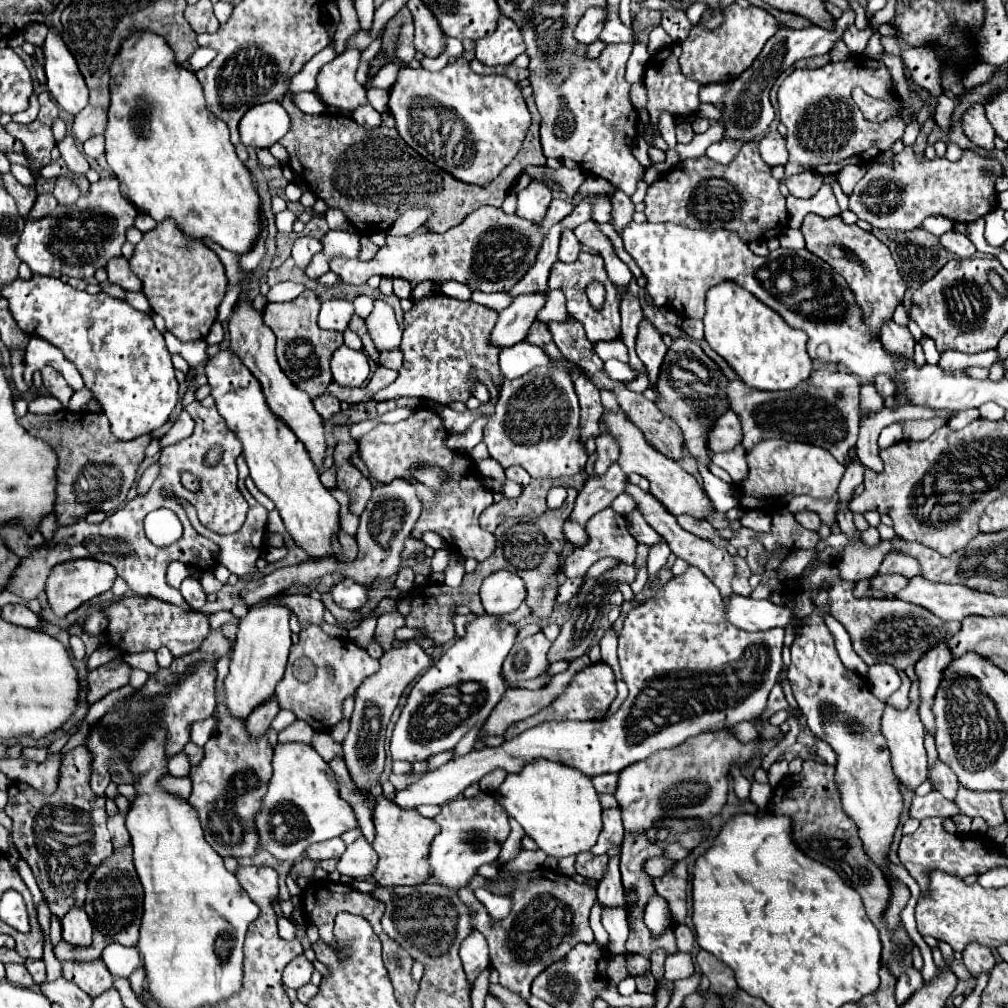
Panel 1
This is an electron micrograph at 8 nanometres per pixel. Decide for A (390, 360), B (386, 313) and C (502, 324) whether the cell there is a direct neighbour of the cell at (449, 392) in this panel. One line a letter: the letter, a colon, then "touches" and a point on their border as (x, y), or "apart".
A: touches (402, 358)
B: touches (401, 339)
C: touches (490, 332)

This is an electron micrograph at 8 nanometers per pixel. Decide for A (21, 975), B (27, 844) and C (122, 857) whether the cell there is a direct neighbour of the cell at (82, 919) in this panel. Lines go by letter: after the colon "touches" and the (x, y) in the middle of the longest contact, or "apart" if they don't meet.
A: apart
B: touches (71, 909)
C: touches (78, 946)

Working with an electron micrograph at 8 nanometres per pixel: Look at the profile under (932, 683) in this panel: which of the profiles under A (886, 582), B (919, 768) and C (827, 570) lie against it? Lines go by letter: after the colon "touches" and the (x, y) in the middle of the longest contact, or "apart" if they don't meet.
A: apart
B: touches (918, 704)
C: touches (929, 650)

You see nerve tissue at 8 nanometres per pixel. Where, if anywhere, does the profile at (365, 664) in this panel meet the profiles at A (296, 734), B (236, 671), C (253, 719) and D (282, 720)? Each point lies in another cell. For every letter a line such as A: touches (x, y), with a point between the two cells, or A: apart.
A: touches (306, 723)
B: touches (284, 670)
C: touches (278, 701)
D: touches (290, 711)

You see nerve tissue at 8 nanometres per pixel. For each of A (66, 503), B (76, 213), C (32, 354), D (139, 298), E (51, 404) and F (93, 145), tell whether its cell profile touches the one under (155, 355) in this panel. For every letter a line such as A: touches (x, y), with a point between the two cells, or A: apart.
A: touches (116, 434)
B: touches (46, 275)
C: touches (63, 354)
D: touches (137, 309)
E: apart
F: apart

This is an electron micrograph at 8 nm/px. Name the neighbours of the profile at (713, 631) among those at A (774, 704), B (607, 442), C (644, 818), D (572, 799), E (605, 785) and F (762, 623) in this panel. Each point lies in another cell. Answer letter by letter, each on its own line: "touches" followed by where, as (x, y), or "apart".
A: touches (767, 699)
B: apart
C: touches (672, 747)
D: touches (553, 762)
E: touches (604, 774)
F: touches (745, 629)

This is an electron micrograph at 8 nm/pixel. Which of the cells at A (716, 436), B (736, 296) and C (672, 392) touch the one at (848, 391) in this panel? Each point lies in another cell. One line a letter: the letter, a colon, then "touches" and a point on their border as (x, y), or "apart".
A: touches (739, 422)
B: touches (776, 390)
C: touches (726, 395)

